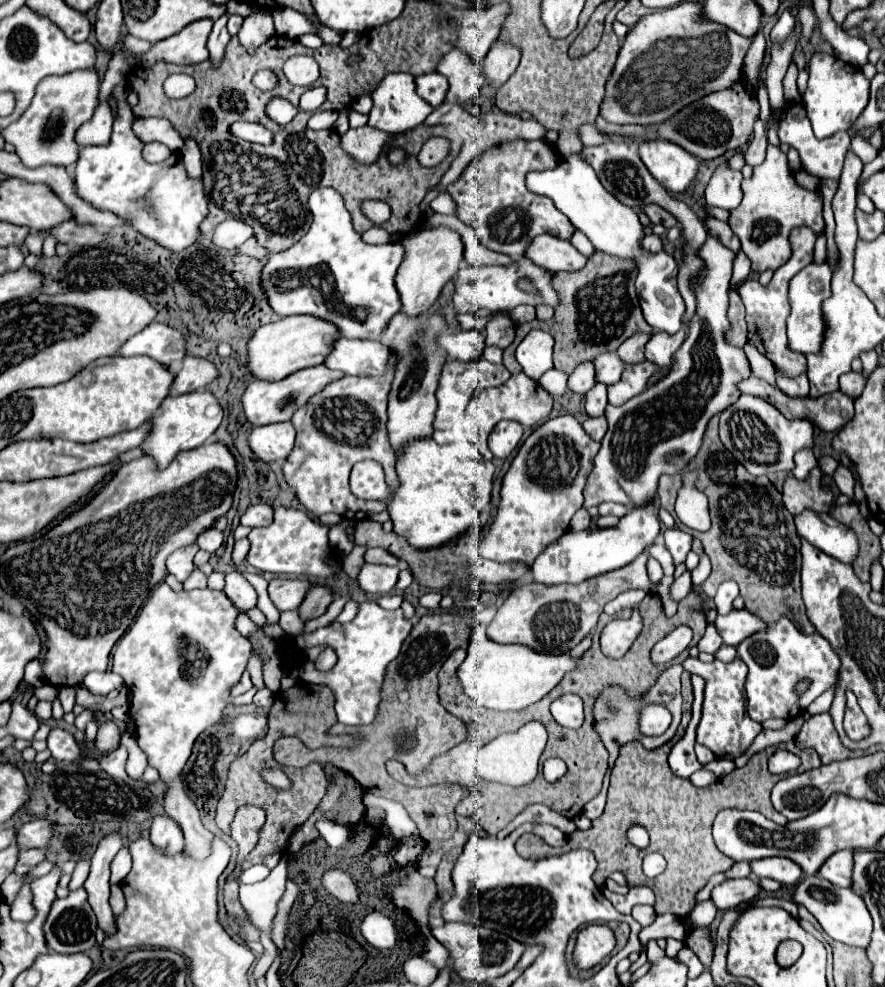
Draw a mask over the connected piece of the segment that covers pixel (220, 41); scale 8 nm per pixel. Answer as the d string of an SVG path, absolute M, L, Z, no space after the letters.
M227 14L221 16L215 24L213 24L213 32L209 34L207 40L207 50L209 50L209 62L213 64L213 68L221 66L221 60L225 56L225 46L231 40L231 34L227 32Z

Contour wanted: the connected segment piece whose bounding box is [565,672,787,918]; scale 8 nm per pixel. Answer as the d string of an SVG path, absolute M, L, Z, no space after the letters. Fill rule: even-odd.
M683 672L681 684L683 684L683 720L679 724L677 734L657 750L645 750L639 742L629 742L621 748L621 756L617 758L611 770L611 784L609 784L607 806L603 816L595 818L589 830L581 830L581 832L577 830L569 834L569 842L565 850L577 850L577 848L593 850L599 864L593 874L593 880L600 889L615 870L621 870L629 880L629 886L647 884L655 890L657 914L669 912L679 918L687 918L695 906L695 894L707 884L707 880L715 872L725 872L733 866L733 860L721 854L715 842L711 840L711 824L717 812L725 808L757 810L781 826L787 824L787 818L783 818L769 800L771 788L779 782L779 776L767 770L767 758L773 754L773 748L765 748L753 754L743 768L735 768L731 774L719 778L715 784L707 788L697 788L689 780L677 778L671 772L667 764L669 750L683 736L691 720L693 686L691 686L689 672ZM631 824L641 824L647 828L651 836L651 844L647 850L639 850L631 846L629 840L625 838L625 832ZM649 852L659 852L667 860L667 870L657 878L647 878L641 870L641 862Z

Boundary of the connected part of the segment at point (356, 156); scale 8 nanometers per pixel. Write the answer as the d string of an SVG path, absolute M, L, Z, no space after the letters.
M365 125L363 128L349 129L345 134L339 134L339 142L357 164L373 164L395 136L397 134L387 134Z

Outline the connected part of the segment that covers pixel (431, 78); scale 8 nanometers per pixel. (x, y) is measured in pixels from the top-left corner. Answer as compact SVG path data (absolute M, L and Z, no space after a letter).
M429 72L429 74L421 74L415 78L415 84L417 84L417 94L429 102L433 108L437 108L443 100L445 100L445 94L447 94L447 78L439 72Z

